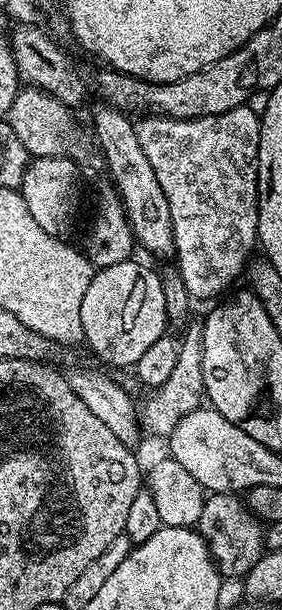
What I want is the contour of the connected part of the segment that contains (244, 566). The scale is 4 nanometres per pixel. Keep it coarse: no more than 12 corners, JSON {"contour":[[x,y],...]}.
{"contour":[[215,491],[196,530],[218,571],[241,580],[264,553],[245,498]]}

